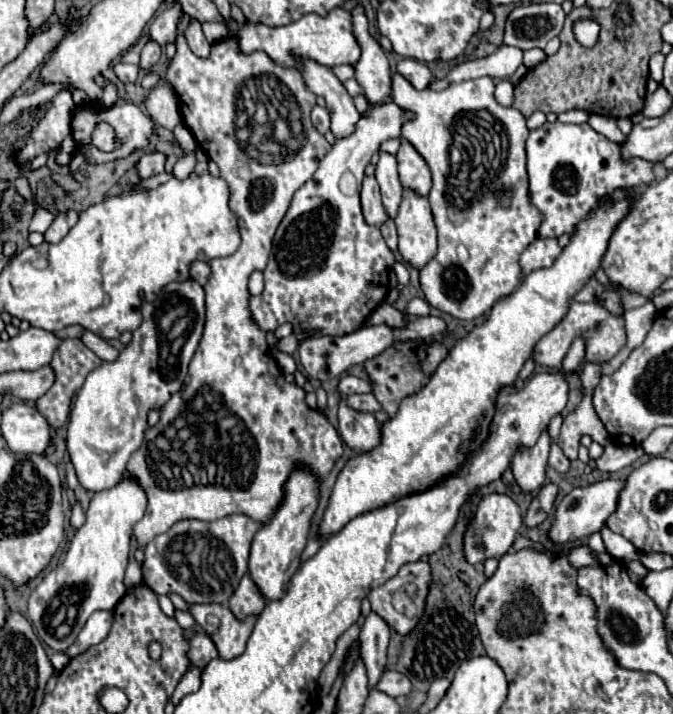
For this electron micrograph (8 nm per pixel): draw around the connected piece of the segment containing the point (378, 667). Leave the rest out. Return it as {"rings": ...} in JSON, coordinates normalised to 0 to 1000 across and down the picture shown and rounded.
{"rings":[[[550,859],[541,870],[541,878],[535,884],[532,901],[535,901],[535,917],[541,923],[550,965],[559,962],[571,931],[574,931],[574,906],[579,895],[579,881],[571,867],[565,867],[559,859]]]}

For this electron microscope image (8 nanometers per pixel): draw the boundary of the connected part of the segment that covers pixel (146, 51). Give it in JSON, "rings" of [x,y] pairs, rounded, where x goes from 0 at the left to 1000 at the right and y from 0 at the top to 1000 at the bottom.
{"rings":[[[220,57],[208,74],[208,94],[223,99],[226,91],[238,83],[238,74],[241,74],[241,66],[232,57]]]}

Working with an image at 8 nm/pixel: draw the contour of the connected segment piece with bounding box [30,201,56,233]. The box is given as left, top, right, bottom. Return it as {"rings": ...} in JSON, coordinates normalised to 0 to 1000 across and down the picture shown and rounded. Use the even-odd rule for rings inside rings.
{"rings":[[[51,282],[51,290],[53,290],[53,296],[51,296],[51,304],[48,304],[48,310],[45,310],[45,324],[65,326],[65,324],[74,318],[74,312],[83,307],[83,298],[59,290],[53,282]]]}

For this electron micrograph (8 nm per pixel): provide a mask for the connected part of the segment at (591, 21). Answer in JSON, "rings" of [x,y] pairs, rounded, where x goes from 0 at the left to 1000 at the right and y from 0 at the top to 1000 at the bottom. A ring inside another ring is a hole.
{"rings":[[[874,24],[874,27],[859,27],[853,35],[850,35],[850,43],[853,43],[853,52],[862,63],[868,66],[883,66],[889,60],[889,49],[892,49],[892,35],[883,24]]]}

